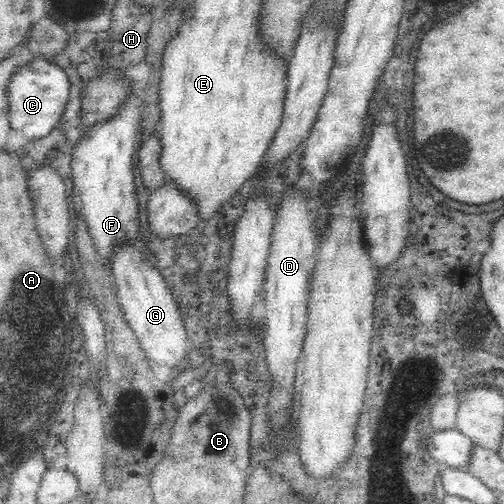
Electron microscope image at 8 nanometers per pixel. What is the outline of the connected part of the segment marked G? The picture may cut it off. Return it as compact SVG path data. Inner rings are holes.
M126 244L122 248L116 248L112 272L109 273L114 283L119 307L128 325L136 333L147 358L156 362L158 366L170 368L173 375L188 368L193 371L196 366L199 366L202 359L195 356L188 344L179 303L174 300L163 276L143 261L135 246Z

